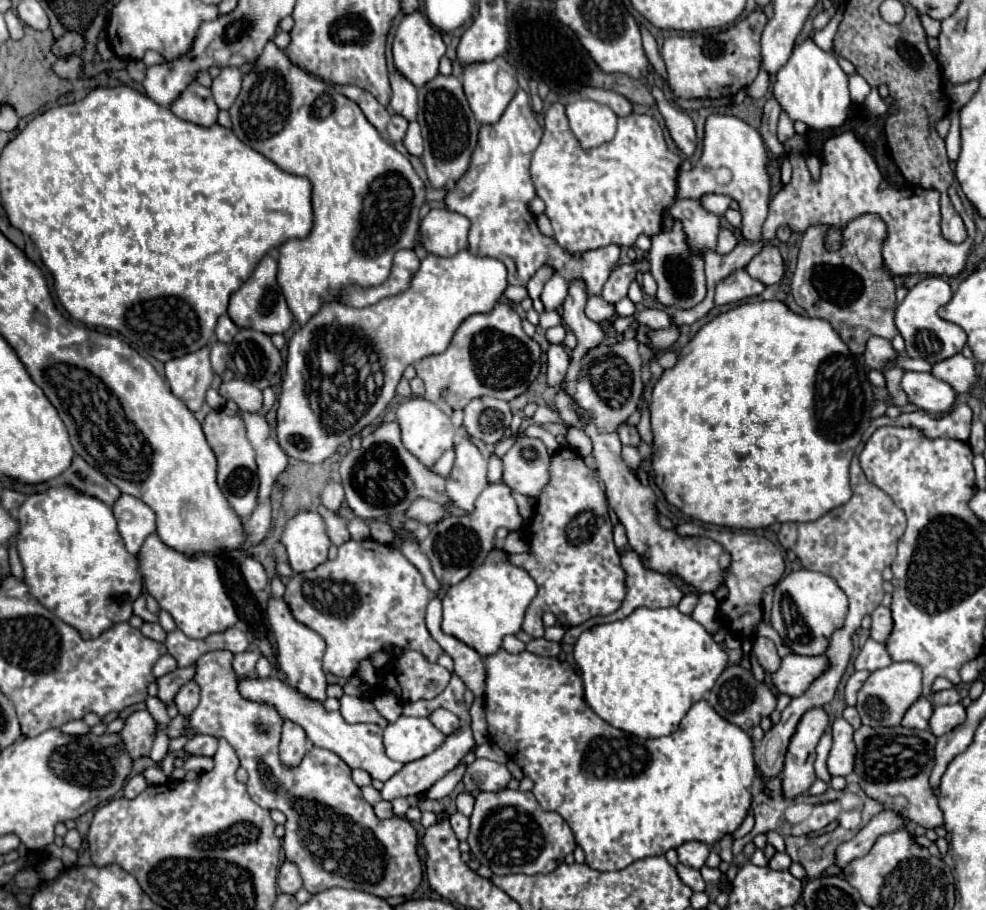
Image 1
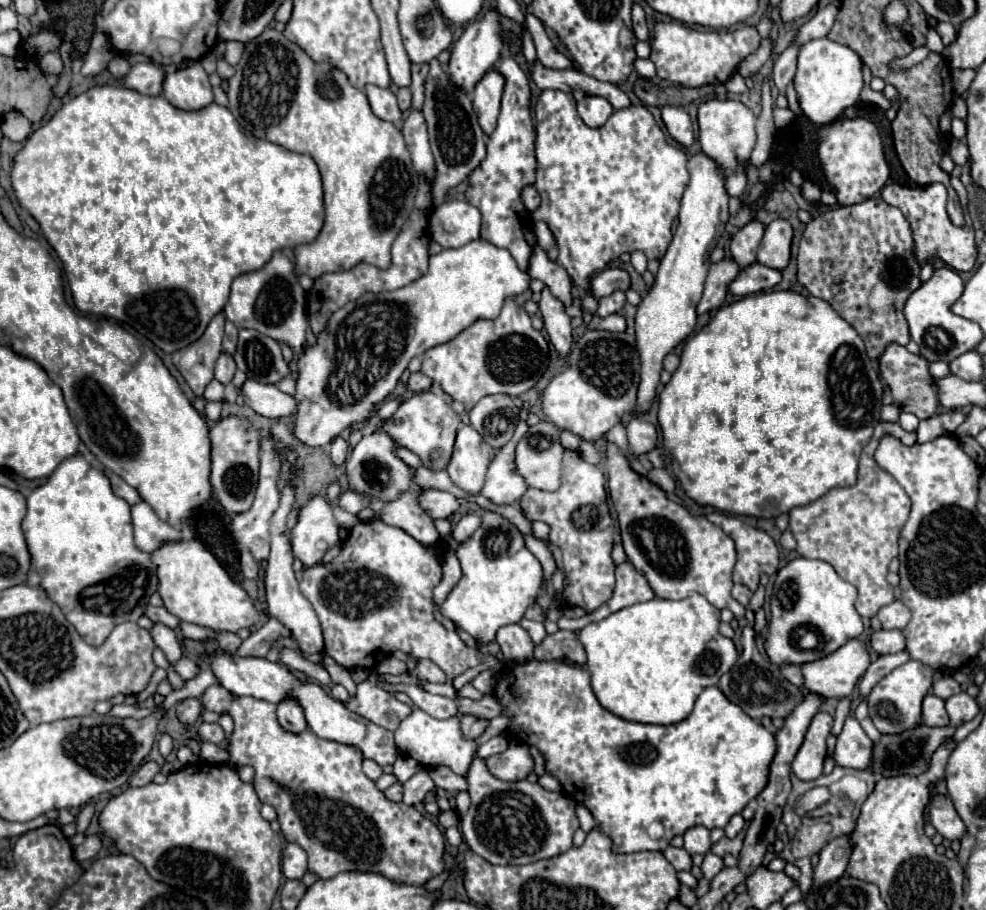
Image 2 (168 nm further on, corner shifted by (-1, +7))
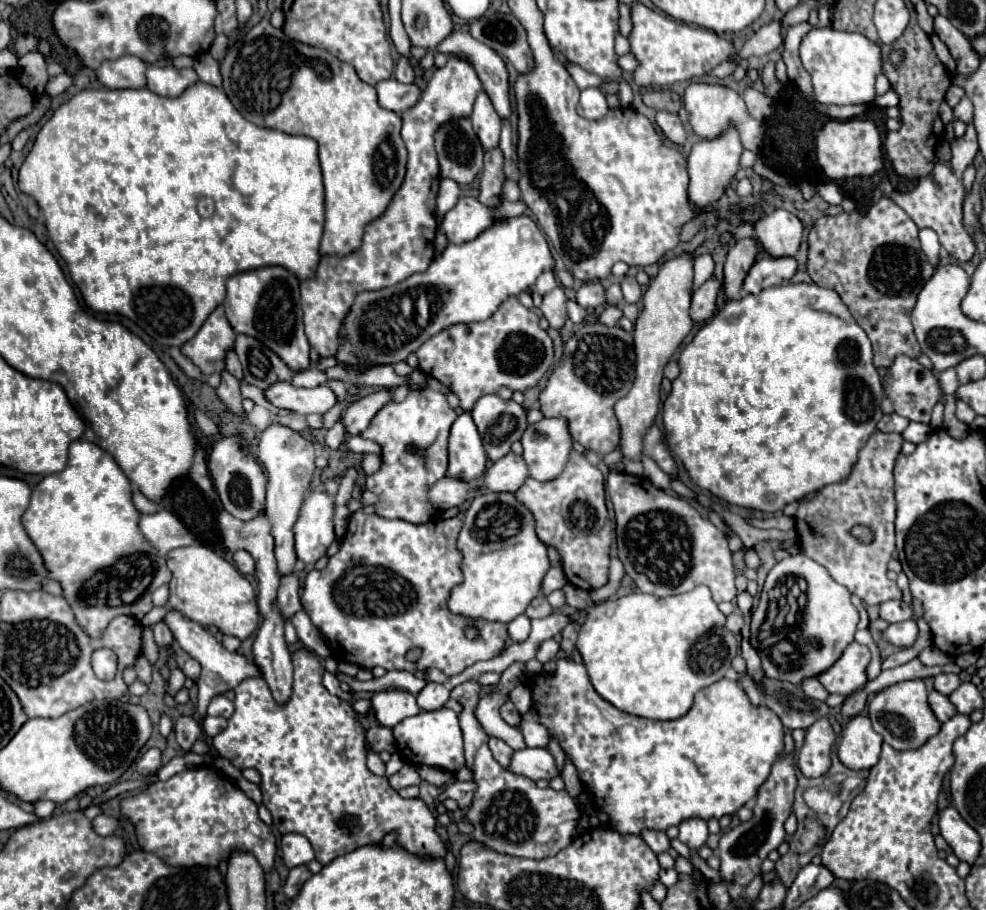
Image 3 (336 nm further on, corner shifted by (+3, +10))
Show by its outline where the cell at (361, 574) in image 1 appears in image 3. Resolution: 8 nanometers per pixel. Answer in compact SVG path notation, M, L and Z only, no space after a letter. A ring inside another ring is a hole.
M354 511L350 515L348 531L340 541L340 551L330 557L328 565L322 571L312 569L306 575L300 597L304 611L310 615L312 623L324 633L328 647L338 661L350 661L366 669L380 665L388 671L416 671L436 667L448 677L452 677L462 673L476 661L492 659L502 651L508 639L504 623L468 621L464 617L452 615L446 607L450 589L462 581L460 553L456 553L456 537L460 529L462 521L458 517L448 521L434 519L428 521L428 525L412 525L400 519L384 519L376 513L366 515L362 511ZM468 625L478 625L478 639L466 639L464 629ZM412 649L422 651L416 661L406 659L406 653Z

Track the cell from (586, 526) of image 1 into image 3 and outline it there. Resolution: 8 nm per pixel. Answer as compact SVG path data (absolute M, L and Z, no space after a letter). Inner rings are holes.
M572 451L560 477L546 483L526 479L514 497L534 515L536 535L558 549L566 579L574 587L592 591L608 583L612 529L604 501L604 475L598 467L590 465L582 453Z

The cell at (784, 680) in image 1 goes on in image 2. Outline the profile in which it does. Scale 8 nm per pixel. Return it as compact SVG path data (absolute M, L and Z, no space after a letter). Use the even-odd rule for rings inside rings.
M858 638L856 640L850 640L842 648L838 648L834 654L802 666L804 680L806 680L804 682L804 688L806 690L812 690L816 694L822 694L826 698L844 698L844 696L850 696L852 690L856 688L858 680L864 676L864 672L872 664L872 660L874 658L872 658L868 646L862 640L858 640Z

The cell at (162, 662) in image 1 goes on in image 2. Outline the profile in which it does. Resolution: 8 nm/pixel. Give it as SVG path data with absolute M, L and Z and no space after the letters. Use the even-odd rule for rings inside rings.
M182 658L178 664L174 664L174 670L176 670L184 680L192 680L194 676L198 676L200 666L198 666L198 662L196 662L196 660Z

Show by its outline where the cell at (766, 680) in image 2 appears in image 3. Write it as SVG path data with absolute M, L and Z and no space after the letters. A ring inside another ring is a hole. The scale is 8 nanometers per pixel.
M762 677L754 681L762 693L764 705L774 711L786 729L808 729L814 721L828 715L828 705L804 695L804 691L788 681Z

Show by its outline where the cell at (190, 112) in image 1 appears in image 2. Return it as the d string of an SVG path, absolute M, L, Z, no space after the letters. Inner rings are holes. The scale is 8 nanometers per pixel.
M192 62L184 70L164 76L162 96L180 110L200 110L214 102L208 74L200 62Z

